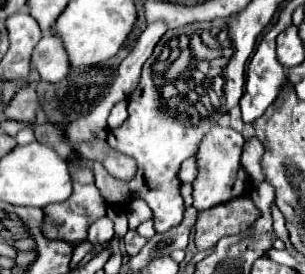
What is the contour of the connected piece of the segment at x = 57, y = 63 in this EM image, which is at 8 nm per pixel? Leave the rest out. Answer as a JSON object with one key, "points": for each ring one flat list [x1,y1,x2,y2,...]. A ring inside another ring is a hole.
{"points":[[45,35,37,43,31,57,31,69,37,71,39,77,47,83,59,83,67,75,67,53,63,51,63,45,55,35]]}

